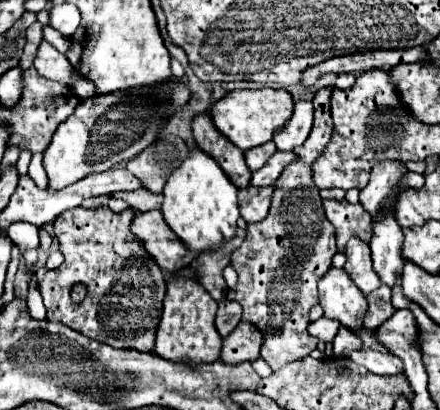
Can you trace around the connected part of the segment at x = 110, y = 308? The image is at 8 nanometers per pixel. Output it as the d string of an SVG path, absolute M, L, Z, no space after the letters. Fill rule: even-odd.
M100 207L96 211L92 209L70 209L64 211L56 221L54 221L54 231L60 241L60 251L64 255L64 263L48 271L42 283L38 285L40 295L44 299L46 311L48 311L48 321L62 323L74 331L80 331L82 335L106 343L110 347L118 349L136 349L142 353L152 351L154 339L156 339L156 329L160 323L162 315L162 299L166 293L166 285L162 279L160 267L150 259L150 255L142 249L142 243L134 239L130 231L130 221L134 217L134 211L122 211L114 213L108 207ZM74 285L84 285L86 287L86 299L76 305L70 299L70 291Z

